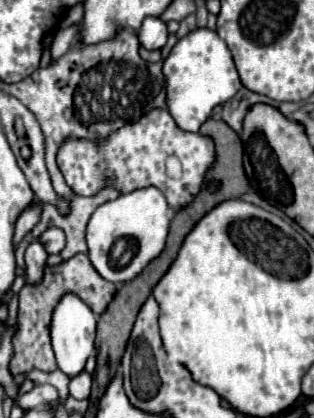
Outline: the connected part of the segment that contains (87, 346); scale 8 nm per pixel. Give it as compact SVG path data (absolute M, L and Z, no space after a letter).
M64 294L52 314L50 338L52 338L52 348L56 354L58 368L70 378L84 370L88 356L94 352L94 332L96 332L96 314L76 294Z

